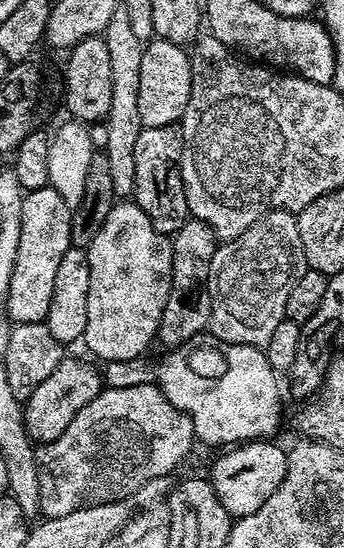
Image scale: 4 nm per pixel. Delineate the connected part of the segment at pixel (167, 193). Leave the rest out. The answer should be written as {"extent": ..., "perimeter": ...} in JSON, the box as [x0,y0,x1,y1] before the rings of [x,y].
{"extent":[134,125,190,235],"perimeter":[[[167,125],[143,129],[134,147],[134,175],[136,176],[134,204],[146,214],[155,229],[165,235],[177,233],[190,217],[186,191],[180,174],[183,146],[184,140],[179,127]]]}

